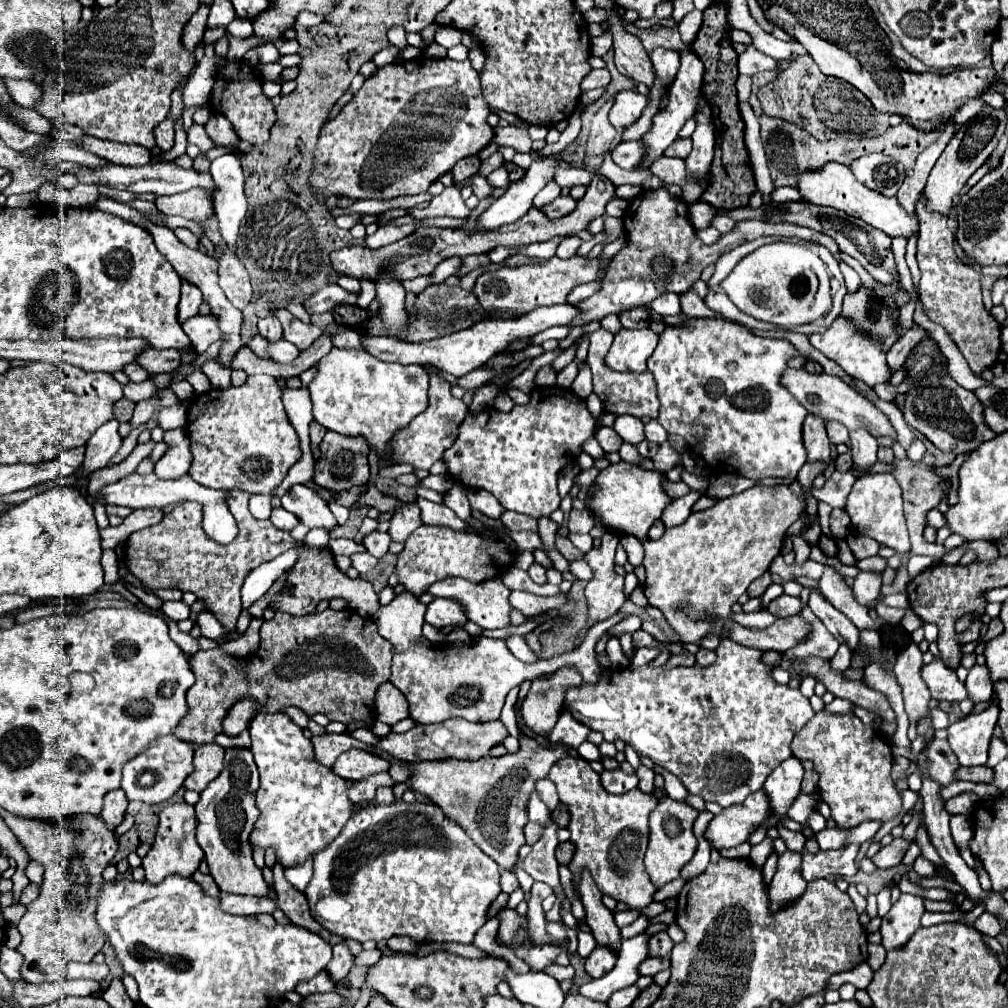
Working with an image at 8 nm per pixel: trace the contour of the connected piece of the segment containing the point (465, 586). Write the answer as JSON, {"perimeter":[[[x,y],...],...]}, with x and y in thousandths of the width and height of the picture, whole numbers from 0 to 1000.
{"perimeter":[[[442,572],[427,580],[425,588],[429,588],[431,592],[446,592],[456,596],[462,604],[464,614],[474,618],[478,624],[494,624],[506,618],[506,584],[502,584],[496,574],[468,578],[456,572]]]}

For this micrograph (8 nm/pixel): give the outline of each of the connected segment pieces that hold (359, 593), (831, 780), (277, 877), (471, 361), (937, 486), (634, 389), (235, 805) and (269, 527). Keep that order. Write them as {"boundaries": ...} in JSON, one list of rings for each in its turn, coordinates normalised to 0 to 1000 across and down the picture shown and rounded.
{"boundaries":[[[[306,545],[298,551],[296,559],[288,564],[288,570],[286,570],[286,578],[284,582],[272,592],[270,596],[270,602],[274,606],[284,606],[292,612],[298,612],[298,610],[306,610],[306,608],[312,608],[313,606],[313,600],[319,596],[319,594],[341,594],[345,596],[345,600],[357,608],[359,612],[369,612],[375,602],[377,602],[377,596],[375,596],[375,588],[369,584],[369,578],[367,576],[361,576],[361,574],[347,574],[343,568],[335,566],[333,564],[333,559],[331,559],[331,551],[327,545]]],[[[819,705],[790,727],[786,735],[790,751],[804,753],[813,767],[813,791],[825,803],[825,813],[833,822],[849,820],[855,814],[885,814],[895,805],[895,791],[883,771],[885,745],[871,725],[859,721],[849,709],[825,709]]],[[[278,856],[272,858],[272,884],[276,888],[276,900],[284,906],[288,914],[294,914],[296,918],[302,918],[306,922],[313,922],[313,926],[323,926],[323,922],[317,922],[317,916],[310,910],[306,892],[302,886],[298,886],[292,878],[288,878],[282,870],[282,860]]],[[[558,301],[558,303],[546,303],[546,305],[532,305],[526,311],[520,311],[512,316],[480,316],[460,328],[437,334],[437,336],[429,336],[429,338],[421,338],[421,340],[403,340],[403,338],[393,338],[387,334],[359,334],[359,342],[361,346],[379,356],[379,358],[389,358],[389,360],[399,360],[399,362],[431,362],[435,366],[440,366],[444,370],[448,370],[450,374],[458,374],[474,364],[478,364],[486,354],[490,354],[492,350],[502,348],[502,344],[512,338],[512,336],[522,336],[528,334],[540,326],[552,324],[552,322],[565,322],[571,314],[575,314],[575,307],[571,303],[565,301]]],[[[919,449],[919,453],[911,459],[905,459],[903,455],[895,455],[895,457],[887,457],[889,465],[885,467],[885,471],[891,475],[893,483],[895,483],[895,489],[897,489],[897,511],[899,511],[899,517],[901,517],[901,527],[903,527],[903,537],[905,537],[905,549],[911,549],[911,551],[929,551],[931,545],[935,549],[935,543],[929,543],[929,541],[923,541],[915,535],[915,527],[917,527],[917,509],[921,509],[925,503],[931,503],[935,491],[937,491],[937,477],[927,471],[923,467],[923,461],[927,461],[927,453],[923,449]]],[[[593,326],[589,330],[585,330],[585,348],[583,348],[583,360],[585,360],[585,366],[587,366],[587,372],[589,372],[589,390],[595,392],[597,400],[599,400],[599,408],[603,410],[609,410],[609,412],[629,412],[629,414],[637,414],[637,412],[643,412],[647,416],[651,416],[651,410],[653,410],[653,394],[651,394],[651,378],[647,374],[647,370],[643,372],[625,372],[625,370],[615,370],[615,368],[609,368],[605,366],[599,356],[601,356],[601,350],[605,348],[605,340],[589,340],[589,332],[607,332],[605,328],[601,326]]],[[[226,741],[222,745],[222,763],[198,787],[198,795],[194,797],[194,832],[208,858],[208,868],[216,876],[218,884],[266,890],[270,882],[262,876],[260,864],[252,858],[250,840],[246,838],[246,828],[256,811],[256,803],[252,797],[254,783],[256,761],[252,757],[250,745],[246,741]]],[[[230,485],[226,491],[226,504],[234,515],[236,533],[226,541],[216,541],[208,537],[200,525],[200,505],[194,499],[177,499],[163,515],[155,521],[143,523],[131,529],[123,541],[123,559],[131,570],[135,570],[141,580],[149,586],[175,582],[181,588],[192,588],[196,596],[202,598],[220,622],[230,628],[234,626],[234,616],[240,606],[238,582],[242,572],[262,557],[298,541],[286,527],[274,525],[268,517],[256,517],[248,511],[246,496],[248,489]]]]}

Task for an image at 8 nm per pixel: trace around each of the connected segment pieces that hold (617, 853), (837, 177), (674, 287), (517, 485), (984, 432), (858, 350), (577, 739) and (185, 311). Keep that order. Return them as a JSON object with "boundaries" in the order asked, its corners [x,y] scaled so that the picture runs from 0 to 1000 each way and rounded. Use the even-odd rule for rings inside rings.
{"boundaries":[[[[571,751],[554,755],[546,763],[544,773],[550,775],[556,795],[565,805],[563,824],[565,824],[565,836],[571,840],[571,844],[563,860],[567,864],[569,880],[573,878],[575,866],[579,862],[585,864],[591,880],[599,888],[623,896],[625,902],[629,904],[641,900],[647,894],[651,880],[645,876],[637,852],[645,828],[643,811],[651,803],[653,793],[635,783],[627,783],[619,789],[605,789],[597,781],[595,769],[585,761],[585,757]]],[[[821,160],[813,168],[796,170],[794,176],[792,176],[792,184],[790,186],[792,186],[794,193],[800,199],[810,201],[810,203],[821,203],[821,205],[827,205],[831,209],[837,209],[839,213],[855,217],[857,221],[877,229],[883,235],[891,235],[891,233],[903,235],[903,233],[911,231],[909,213],[897,211],[897,207],[893,207],[893,201],[889,199],[889,195],[877,195],[877,193],[873,193],[869,189],[863,189],[859,184],[851,182],[847,172],[845,172],[845,168],[835,164],[835,162]]],[[[659,186],[649,189],[639,189],[631,197],[627,197],[619,213],[619,229],[623,233],[623,243],[609,255],[607,263],[603,265],[597,277],[597,289],[575,301],[575,307],[579,307],[579,314],[575,314],[575,318],[569,318],[567,322],[579,322],[583,318],[593,318],[605,311],[615,313],[629,305],[641,305],[651,295],[663,289],[681,291],[687,285],[687,281],[694,277],[696,267],[706,263],[716,251],[722,251],[728,245],[756,233],[772,233],[778,237],[800,237],[821,245],[827,255],[833,253],[829,239],[817,231],[784,221],[764,223],[760,219],[734,219],[726,229],[718,231],[710,241],[700,243],[688,233],[688,225],[681,217],[681,209],[683,209],[681,199],[677,195],[667,195]]],[[[530,384],[526,398],[522,402],[510,402],[510,406],[504,410],[484,406],[470,412],[464,408],[460,418],[456,420],[454,436],[440,447],[438,457],[442,459],[442,465],[452,479],[458,479],[464,485],[482,485],[498,499],[500,505],[536,515],[546,513],[546,509],[556,503],[554,471],[560,463],[573,457],[579,438],[589,434],[589,430],[591,416],[583,408],[579,396],[575,396],[565,386]]],[[[917,374],[913,382],[903,384],[895,408],[903,424],[919,432],[931,445],[944,447],[948,451],[966,447],[972,439],[986,434],[986,430],[976,422],[972,398],[968,398],[968,392],[952,384],[944,374]]],[[[831,314],[821,324],[819,330],[808,330],[808,332],[804,332],[804,340],[812,348],[815,348],[823,356],[827,356],[841,372],[845,372],[849,376],[855,376],[861,384],[867,384],[869,380],[879,380],[883,376],[883,366],[879,362],[879,354],[873,348],[873,342],[867,340],[857,328],[849,326],[843,318],[837,318],[835,314]]],[[[560,703],[556,709],[556,715],[552,717],[552,721],[548,723],[548,729],[544,729],[544,733],[571,743],[575,737],[581,735],[583,727],[585,727],[585,723],[579,717],[575,717],[573,713],[569,713],[565,703]]],[[[181,275],[181,295],[177,301],[179,318],[194,313],[198,301],[200,301],[200,289],[192,281],[188,281],[185,275]]]]}

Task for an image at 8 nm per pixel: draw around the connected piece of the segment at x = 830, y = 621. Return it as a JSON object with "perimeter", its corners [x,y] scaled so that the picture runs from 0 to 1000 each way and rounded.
{"perimeter":[[[804,583],[802,600],[810,608],[810,612],[813,612],[813,616],[819,620],[819,624],[827,632],[831,632],[833,638],[841,638],[845,642],[845,646],[851,642],[851,624],[849,624],[849,620],[837,608],[833,608],[829,602],[825,602],[813,586]]]}

